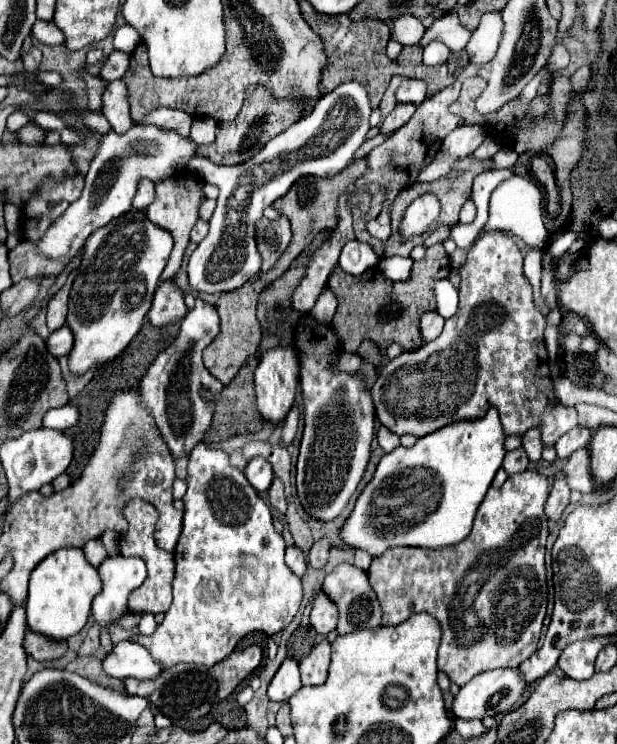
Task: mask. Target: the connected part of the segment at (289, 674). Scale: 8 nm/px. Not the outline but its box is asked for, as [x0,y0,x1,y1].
[267,658,301,702]

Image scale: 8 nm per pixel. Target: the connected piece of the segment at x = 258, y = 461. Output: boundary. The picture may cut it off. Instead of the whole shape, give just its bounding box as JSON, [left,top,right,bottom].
[245,458,273,492]

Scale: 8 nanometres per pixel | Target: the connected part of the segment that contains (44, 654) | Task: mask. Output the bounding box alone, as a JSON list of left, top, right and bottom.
[25,630,68,660]

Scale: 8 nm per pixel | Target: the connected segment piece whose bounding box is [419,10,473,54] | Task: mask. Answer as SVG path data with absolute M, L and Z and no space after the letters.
M453 10L451 14L435 20L435 24L433 24L431 28L427 28L427 32L425 32L425 36L421 38L419 46L425 46L425 44L431 42L431 40L441 40L441 42L445 42L445 44L449 46L451 52L457 54L457 52L461 52L461 50L467 46L471 34L473 34L473 30L465 28L465 26L459 22L459 18L457 18L457 14L455 14L455 10Z

